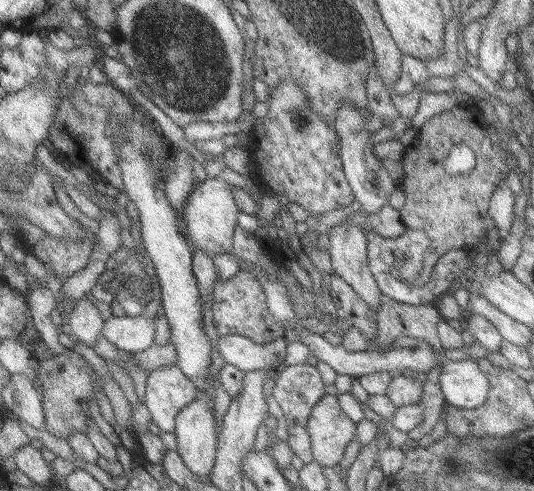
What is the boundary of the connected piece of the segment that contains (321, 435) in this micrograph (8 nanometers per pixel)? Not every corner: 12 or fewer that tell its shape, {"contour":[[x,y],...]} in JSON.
{"contour":[[336,397],[312,405],[305,431],[312,461],[335,468],[355,427]]}

